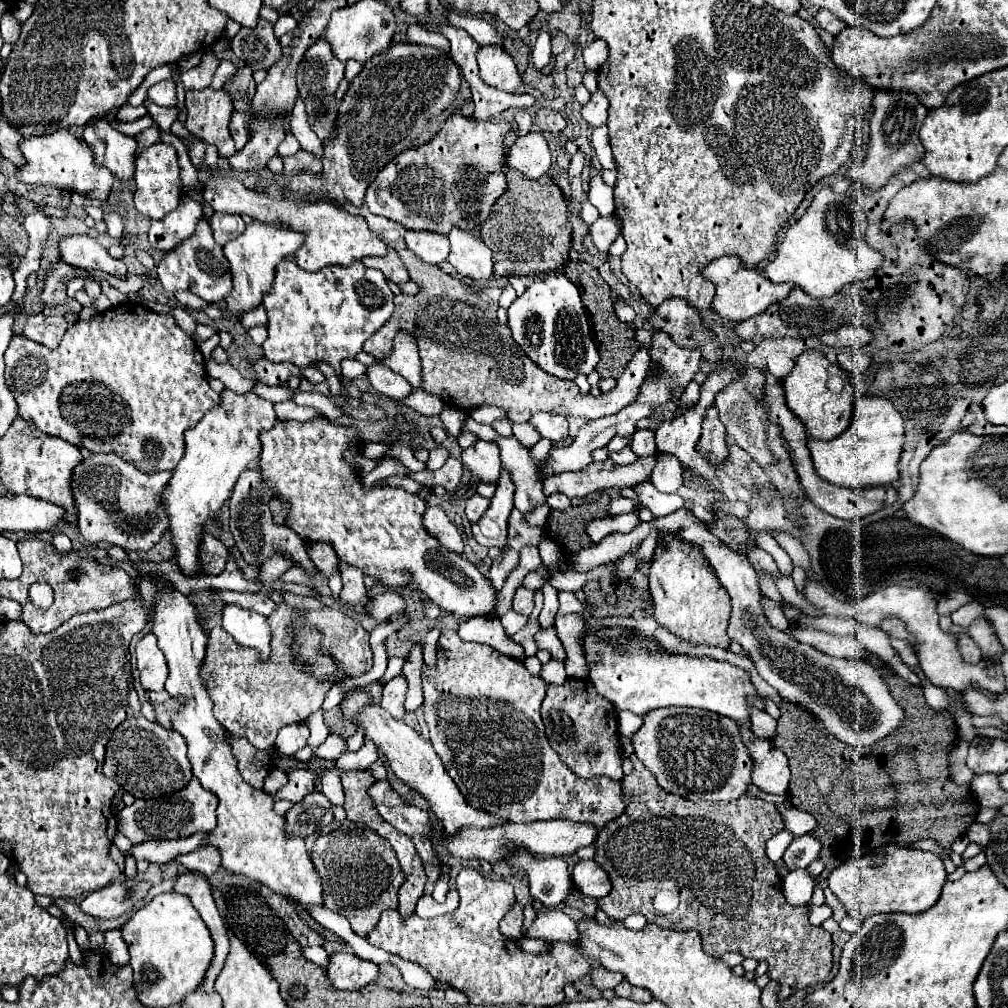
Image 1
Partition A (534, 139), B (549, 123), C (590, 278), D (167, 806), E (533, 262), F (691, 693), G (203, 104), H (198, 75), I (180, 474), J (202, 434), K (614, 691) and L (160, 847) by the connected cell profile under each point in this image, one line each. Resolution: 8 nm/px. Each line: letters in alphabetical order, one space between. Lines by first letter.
A
B
C
D
E
F K
G
H
I J
L

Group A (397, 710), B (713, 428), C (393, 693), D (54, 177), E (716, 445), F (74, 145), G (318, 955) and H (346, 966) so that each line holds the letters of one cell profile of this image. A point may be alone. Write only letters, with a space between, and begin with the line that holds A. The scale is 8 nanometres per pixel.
A C
B E
D F
G
H

